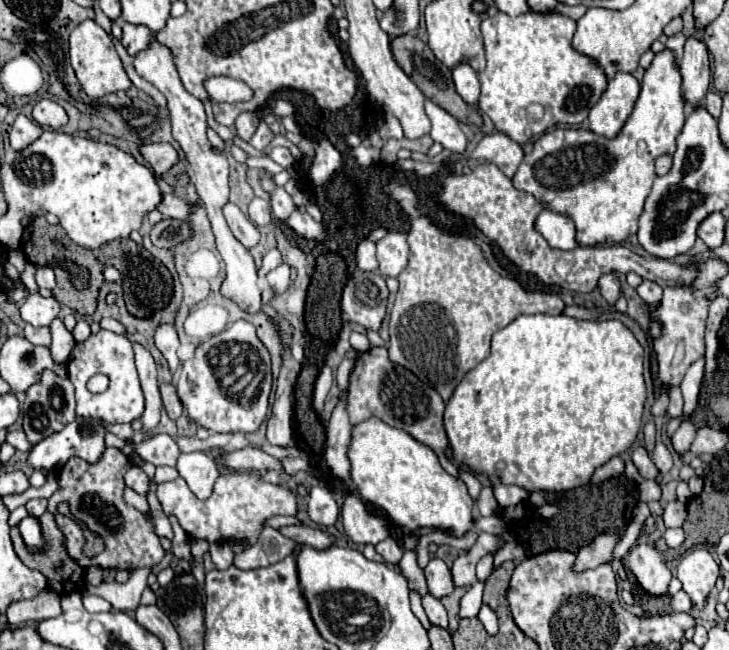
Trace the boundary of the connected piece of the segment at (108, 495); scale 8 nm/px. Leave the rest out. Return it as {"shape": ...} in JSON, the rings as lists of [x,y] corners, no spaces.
{"shape":[[[106,448],[98,464],[86,464],[84,460],[70,458],[58,472],[58,490],[48,500],[48,510],[56,510],[60,502],[68,502],[74,518],[86,524],[92,532],[100,534],[106,542],[104,552],[90,558],[90,566],[100,568],[140,568],[160,564],[164,558],[164,548],[156,536],[154,524],[148,516],[142,516],[136,508],[128,506],[122,498],[124,494],[124,474],[130,470],[132,462],[126,454],[116,448]]]}

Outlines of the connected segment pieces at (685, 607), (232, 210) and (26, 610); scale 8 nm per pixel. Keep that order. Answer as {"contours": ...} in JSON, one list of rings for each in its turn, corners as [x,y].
{"contours":[[[[680,590],[678,594],[672,596],[672,610],[674,612],[690,612],[692,610],[692,600],[684,590]]],[[[228,202],[224,208],[224,216],[226,216],[226,222],[238,242],[242,242],[246,248],[254,248],[258,244],[258,240],[260,240],[258,228],[240,212],[238,206]]],[[[46,588],[34,600],[22,600],[10,604],[6,610],[6,618],[14,626],[24,626],[28,622],[42,622],[46,618],[54,618],[60,614],[60,596]]]]}

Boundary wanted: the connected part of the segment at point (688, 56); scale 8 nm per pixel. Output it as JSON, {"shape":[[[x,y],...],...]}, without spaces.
{"shape":[[[696,34],[686,40],[680,72],[686,104],[698,106],[704,100],[710,84],[710,54],[704,40],[700,40]]]}

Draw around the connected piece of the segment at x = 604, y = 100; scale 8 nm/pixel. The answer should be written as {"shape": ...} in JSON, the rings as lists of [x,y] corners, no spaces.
{"shape":[[[618,72],[608,82],[608,88],[602,94],[602,98],[590,110],[588,128],[602,136],[616,136],[622,124],[628,120],[638,94],[638,80],[628,72]]]}

